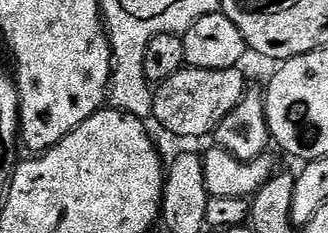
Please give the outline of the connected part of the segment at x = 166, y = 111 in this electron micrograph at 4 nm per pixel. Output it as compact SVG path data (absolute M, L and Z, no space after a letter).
M183 67L172 79L154 89L153 120L159 121L172 136L208 136L242 102L248 92L241 68L208 71Z

